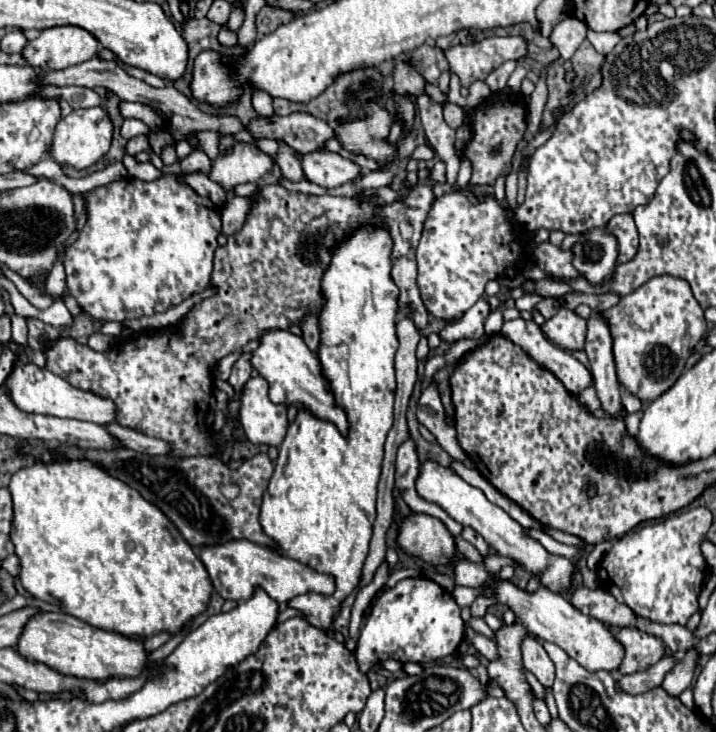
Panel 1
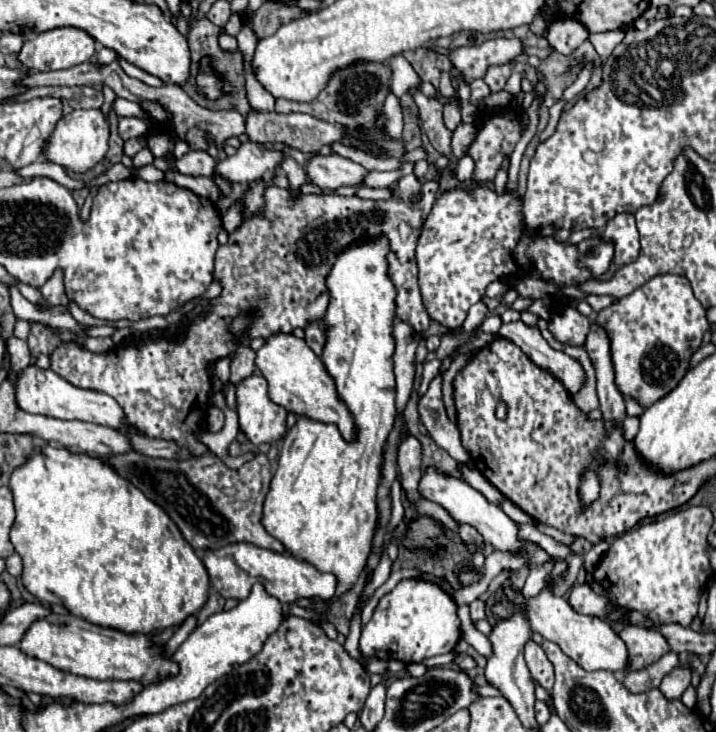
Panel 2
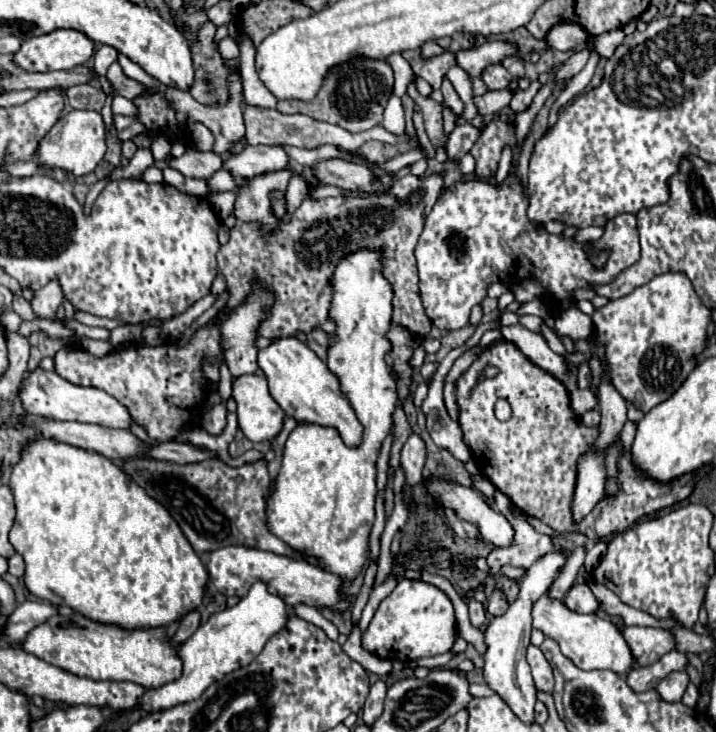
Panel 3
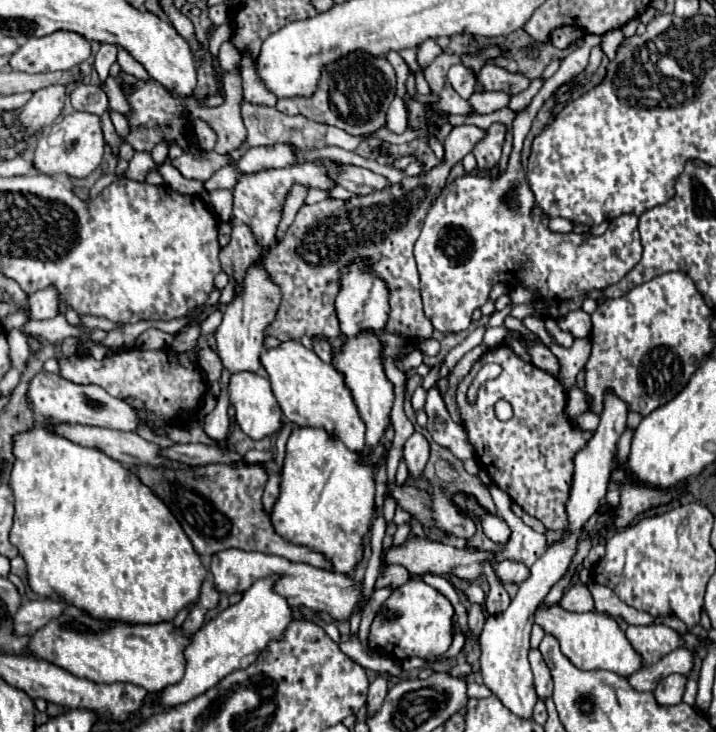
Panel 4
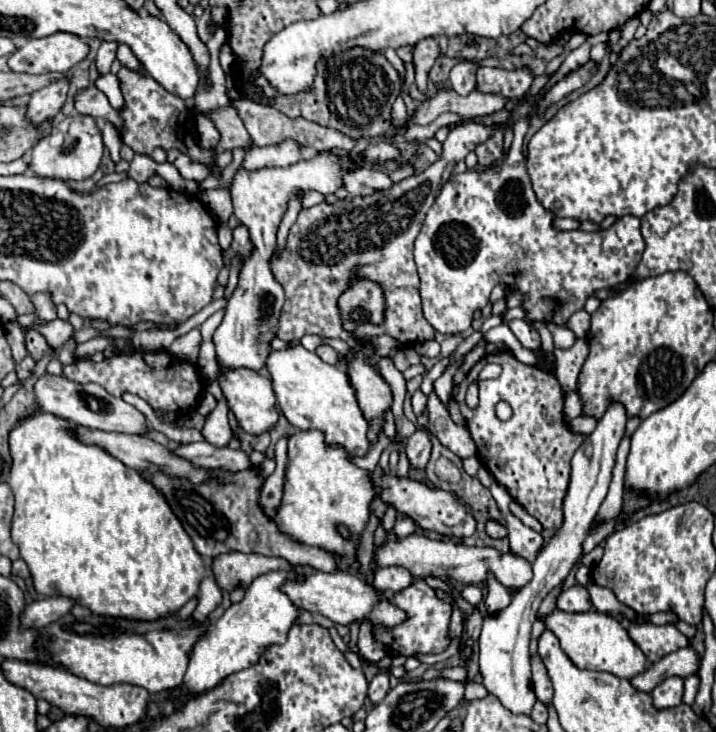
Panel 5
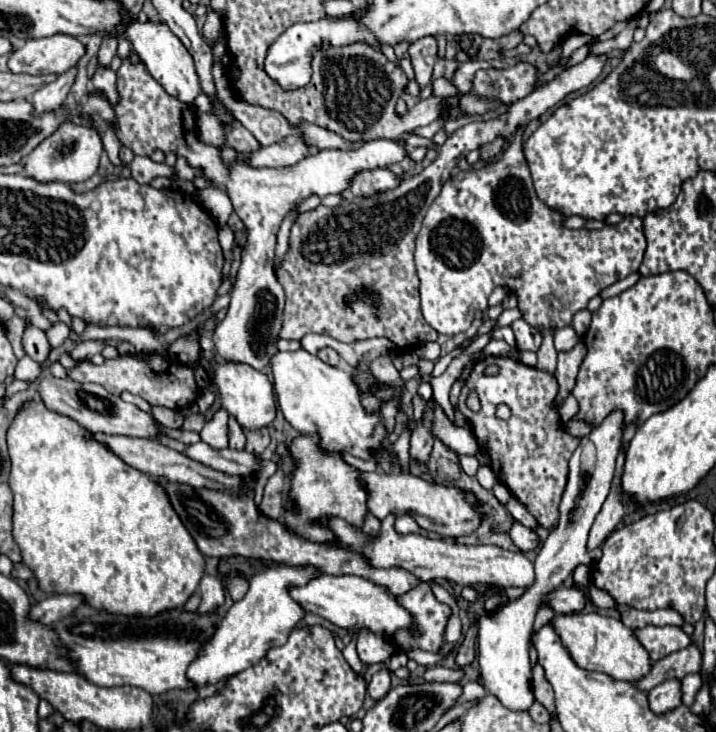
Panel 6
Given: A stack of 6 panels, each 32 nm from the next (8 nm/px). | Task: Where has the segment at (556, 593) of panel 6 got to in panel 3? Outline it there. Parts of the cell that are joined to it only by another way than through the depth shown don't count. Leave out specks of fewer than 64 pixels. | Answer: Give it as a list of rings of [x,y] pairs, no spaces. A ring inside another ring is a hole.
[[[574,584],[564,598],[566,606],[580,614],[600,614],[600,602],[588,588],[588,584]]]

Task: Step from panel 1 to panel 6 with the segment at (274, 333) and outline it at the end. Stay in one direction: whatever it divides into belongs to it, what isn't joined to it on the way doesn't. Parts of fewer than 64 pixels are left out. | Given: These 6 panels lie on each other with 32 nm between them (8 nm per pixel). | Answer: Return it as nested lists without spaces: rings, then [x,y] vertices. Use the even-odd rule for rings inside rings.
[[[306,334],[300,340],[302,348],[294,352],[278,352],[270,358],[270,368],[274,374],[274,392],[280,396],[280,410],[284,418],[302,434],[320,434],[322,446],[332,452],[348,452],[358,458],[370,458],[372,450],[380,446],[382,438],[386,438],[384,422],[380,414],[368,414],[360,404],[360,392],[352,380],[356,366],[362,362],[370,364],[376,354],[390,354],[396,346],[388,338],[372,338],[362,342],[344,344],[330,336],[322,334]],[[320,348],[334,348],[340,354],[338,366],[326,366],[318,356],[314,356]]]

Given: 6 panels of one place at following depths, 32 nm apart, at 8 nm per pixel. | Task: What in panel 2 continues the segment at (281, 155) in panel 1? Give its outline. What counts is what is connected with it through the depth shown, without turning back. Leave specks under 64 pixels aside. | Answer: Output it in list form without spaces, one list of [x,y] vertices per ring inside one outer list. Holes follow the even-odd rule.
[[[284,154],[280,168],[282,168],[282,172],[288,176],[288,180],[290,180],[290,184],[292,184],[292,194],[300,194],[298,188],[308,180],[304,168],[302,168],[292,156],[288,156],[288,154]]]

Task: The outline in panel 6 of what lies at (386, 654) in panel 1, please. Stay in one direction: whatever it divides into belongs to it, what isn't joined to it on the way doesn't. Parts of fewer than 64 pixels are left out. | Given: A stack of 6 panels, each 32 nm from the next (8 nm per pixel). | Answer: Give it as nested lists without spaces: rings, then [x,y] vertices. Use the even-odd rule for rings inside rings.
[[[420,582],[418,586],[414,586],[414,590],[410,590],[410,594],[402,594],[402,598],[398,598],[398,602],[402,602],[402,606],[406,606],[406,610],[410,610],[412,618],[414,618],[414,630],[398,630],[398,634],[394,634],[394,638],[386,638],[398,652],[410,652],[414,648],[426,650],[426,652],[438,652],[444,644],[444,630],[450,618],[450,606],[442,604],[436,600],[436,596],[432,594],[432,588],[426,582]]]

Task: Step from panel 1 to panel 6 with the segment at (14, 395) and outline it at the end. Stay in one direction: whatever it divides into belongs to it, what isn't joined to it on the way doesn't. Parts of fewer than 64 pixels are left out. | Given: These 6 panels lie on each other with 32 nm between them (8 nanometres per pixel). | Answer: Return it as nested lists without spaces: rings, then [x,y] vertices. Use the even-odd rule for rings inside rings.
[[[46,374],[38,380],[38,392],[40,392],[40,400],[48,410],[54,410],[62,416],[76,420],[80,426],[84,426],[90,432],[124,434],[124,436],[140,436],[140,438],[154,438],[158,434],[158,428],[150,414],[142,412],[134,404],[124,402],[120,396],[110,394],[106,388],[98,384],[80,384],[74,380],[62,380],[62,378],[54,378],[52,374]]]

